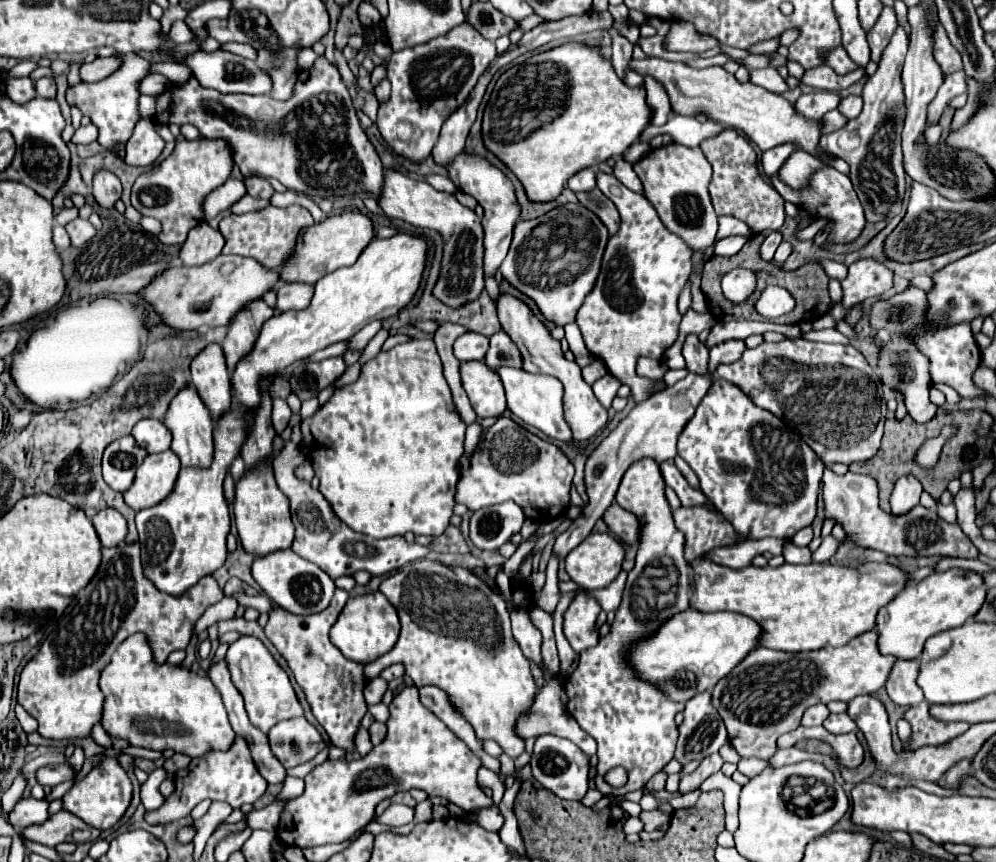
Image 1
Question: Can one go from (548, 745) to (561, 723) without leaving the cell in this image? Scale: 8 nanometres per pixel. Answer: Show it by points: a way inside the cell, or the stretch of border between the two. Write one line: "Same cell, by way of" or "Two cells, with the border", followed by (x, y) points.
Two cells, with the border (537, 737), (548, 733), (552, 736), (565, 738), (573, 742), (586, 756), (590, 757)

